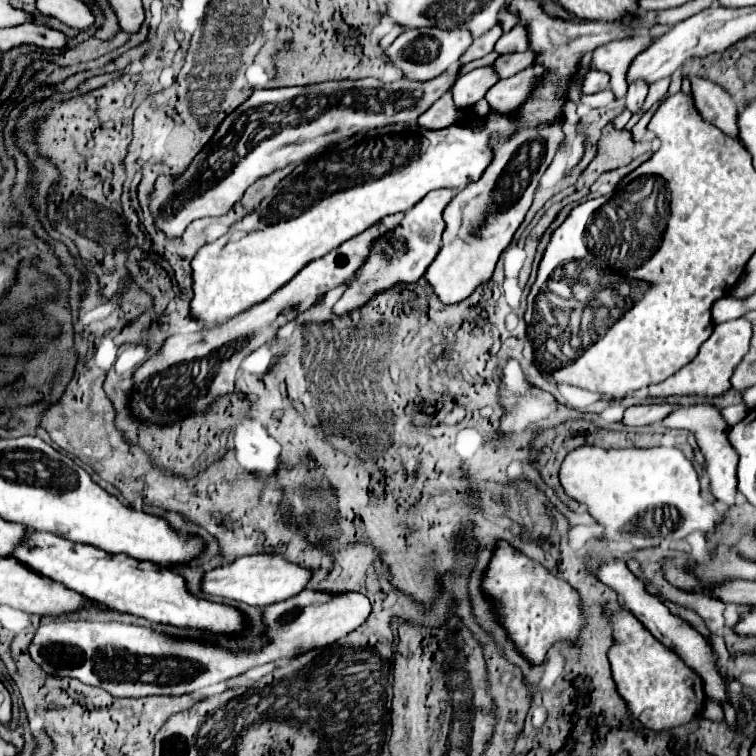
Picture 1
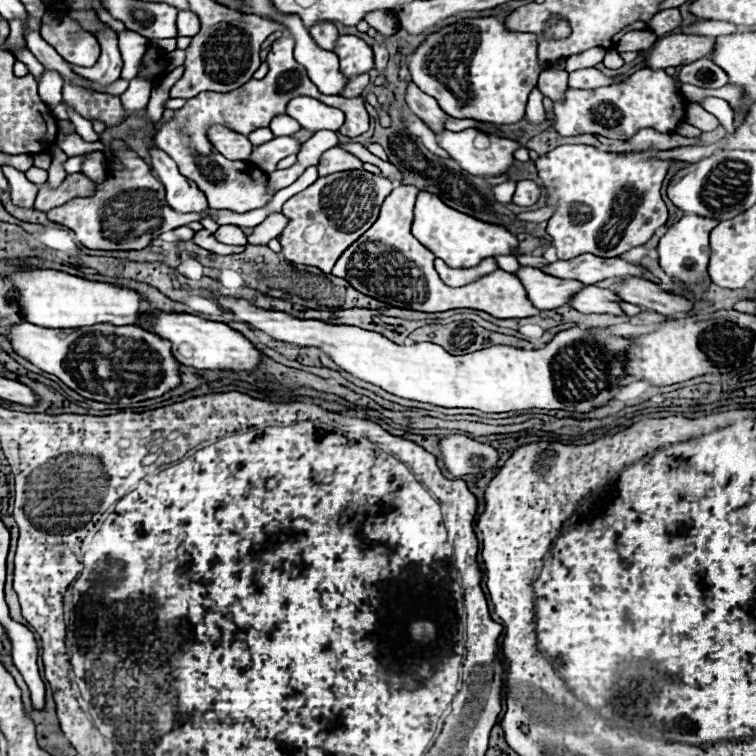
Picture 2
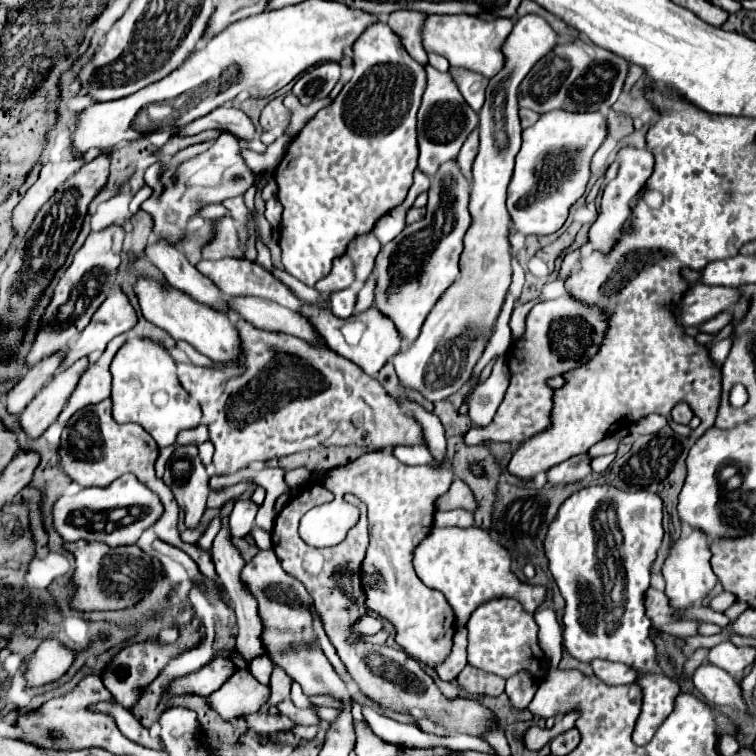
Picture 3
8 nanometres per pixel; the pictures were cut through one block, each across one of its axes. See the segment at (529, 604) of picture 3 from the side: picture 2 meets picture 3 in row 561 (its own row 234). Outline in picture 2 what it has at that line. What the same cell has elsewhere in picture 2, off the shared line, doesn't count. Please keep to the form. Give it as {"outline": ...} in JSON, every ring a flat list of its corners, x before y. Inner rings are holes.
{"outline":[[418,192,414,204,414,224,412,234,426,244,436,258,442,258,452,268,470,268,476,266,478,260,498,254,514,254,516,236,506,232,506,228,498,228,494,224,482,224,482,220,474,220,462,212,454,212,454,208,446,208,438,196,428,192]]}

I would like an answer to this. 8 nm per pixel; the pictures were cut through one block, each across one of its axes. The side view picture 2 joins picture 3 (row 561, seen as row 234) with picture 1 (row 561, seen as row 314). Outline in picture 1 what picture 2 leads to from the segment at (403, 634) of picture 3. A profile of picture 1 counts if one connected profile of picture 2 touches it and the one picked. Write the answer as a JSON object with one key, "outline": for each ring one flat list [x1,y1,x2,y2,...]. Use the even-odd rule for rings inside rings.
{"outline":[[506,542,498,544,490,568,482,580,482,588,496,600,510,638,532,664,544,662,546,654,558,640,576,640,580,628,584,626,578,592,566,580,550,574,546,568,516,552]]}

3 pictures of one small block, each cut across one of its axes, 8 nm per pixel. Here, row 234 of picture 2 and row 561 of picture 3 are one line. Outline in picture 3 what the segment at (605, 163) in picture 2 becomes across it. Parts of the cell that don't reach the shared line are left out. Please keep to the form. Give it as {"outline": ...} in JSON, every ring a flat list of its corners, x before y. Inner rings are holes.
{"outline":[[590,486,574,492,560,506,556,520,552,522,546,536,546,554,550,560,550,574,560,588,560,594,566,600,564,610,564,642,566,652,582,662,590,662,594,658,622,662,640,672,648,672,648,676,640,678,638,684,644,690,644,704,638,724,634,728,632,740,638,746,644,746,652,740,654,732,670,716,674,710,674,700,680,694,678,682,666,678,662,668,656,664,656,650,650,640,650,620,644,614,644,594,650,586,650,566,660,548,664,530,662,530,662,500,646,490,618,490,614,486]]}

